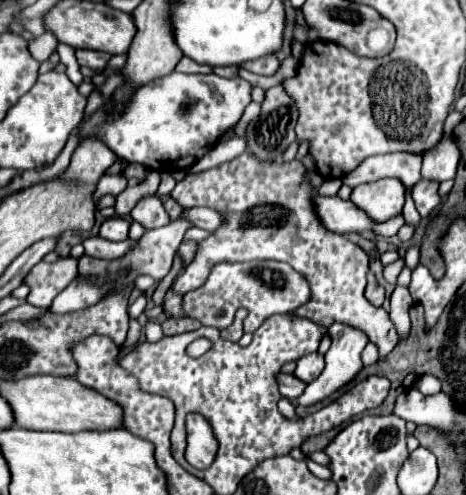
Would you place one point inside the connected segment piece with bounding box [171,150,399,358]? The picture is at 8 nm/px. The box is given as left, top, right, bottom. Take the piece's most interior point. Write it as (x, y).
(266, 208)

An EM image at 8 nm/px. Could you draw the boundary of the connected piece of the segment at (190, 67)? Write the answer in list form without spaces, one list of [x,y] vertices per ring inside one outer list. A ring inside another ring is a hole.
[[[183,56],[181,62],[177,64],[177,72],[201,72],[201,74],[209,74],[211,72],[211,66],[205,66],[205,64],[197,64],[195,60]]]

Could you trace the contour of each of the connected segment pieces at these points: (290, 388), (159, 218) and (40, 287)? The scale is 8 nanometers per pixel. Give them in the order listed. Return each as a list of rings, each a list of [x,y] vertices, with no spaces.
[[[279,372],[279,374],[277,374],[277,382],[279,382],[279,392],[281,392],[281,396],[291,398],[291,400],[295,400],[297,396],[301,396],[303,390],[305,390],[305,382],[297,380],[295,374]]]
[[[157,194],[151,196],[143,196],[135,208],[131,210],[131,218],[139,224],[143,224],[147,230],[151,228],[159,228],[171,222],[171,218],[167,216],[167,212],[163,210],[163,202]]]
[[[59,256],[55,262],[39,262],[25,278],[25,284],[31,288],[27,302],[33,306],[49,308],[53,298],[65,290],[77,276],[77,260]]]

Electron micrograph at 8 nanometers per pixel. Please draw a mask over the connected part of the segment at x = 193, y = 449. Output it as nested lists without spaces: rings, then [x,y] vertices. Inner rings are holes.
[[[189,412],[185,418],[185,426],[187,426],[187,452],[185,452],[187,462],[199,470],[209,468],[219,450],[219,442],[213,434],[211,424],[201,414]]]

